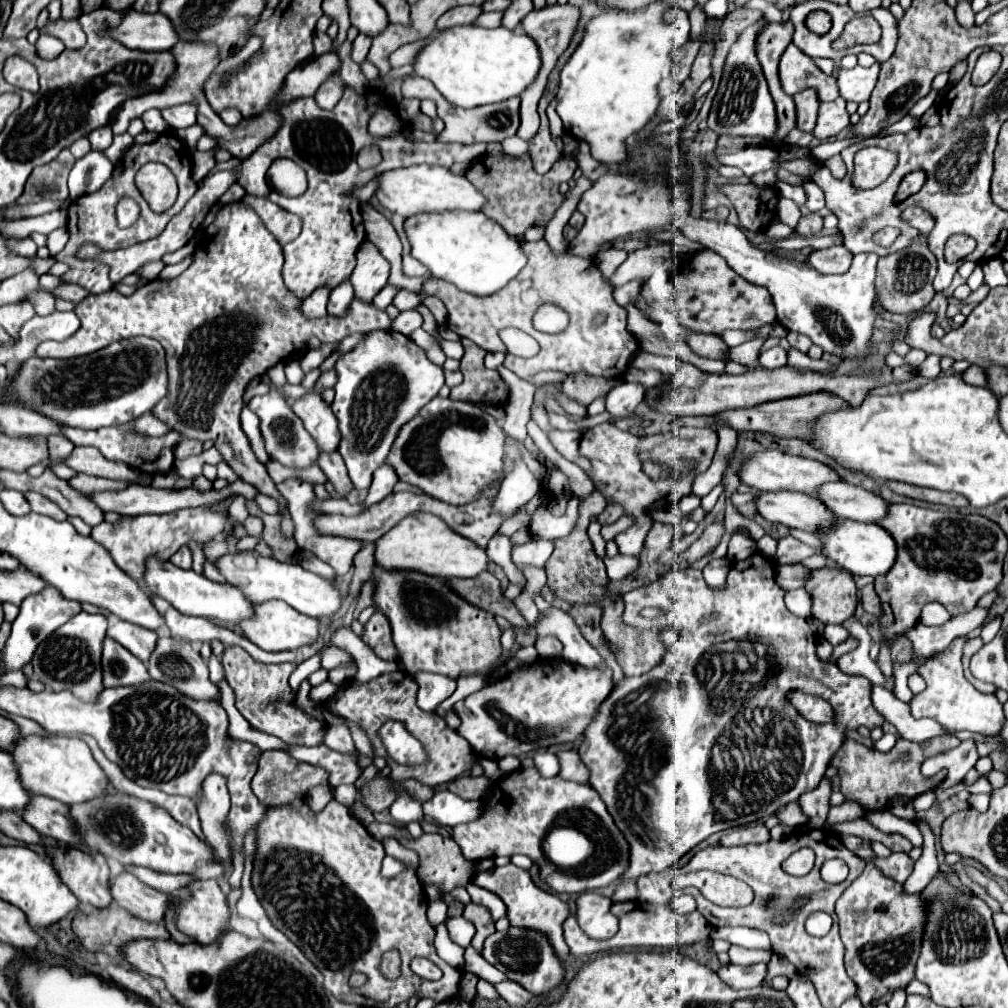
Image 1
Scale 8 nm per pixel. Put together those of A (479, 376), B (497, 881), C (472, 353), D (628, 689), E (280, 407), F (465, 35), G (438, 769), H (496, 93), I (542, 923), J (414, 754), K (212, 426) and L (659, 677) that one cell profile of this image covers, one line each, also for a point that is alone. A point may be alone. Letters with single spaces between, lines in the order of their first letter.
A C
B I
D L
E
F H
G
J
K

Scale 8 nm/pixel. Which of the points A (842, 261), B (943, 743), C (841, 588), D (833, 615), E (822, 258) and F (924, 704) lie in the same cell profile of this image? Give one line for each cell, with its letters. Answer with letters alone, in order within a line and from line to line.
A E
B
C D
F

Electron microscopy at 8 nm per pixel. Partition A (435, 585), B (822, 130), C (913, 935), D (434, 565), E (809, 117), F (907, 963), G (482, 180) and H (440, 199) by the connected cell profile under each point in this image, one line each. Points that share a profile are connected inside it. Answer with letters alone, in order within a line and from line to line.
A
B
C F
D
E
G
H

